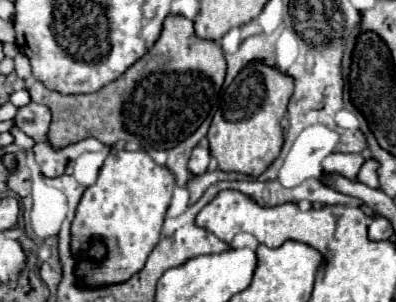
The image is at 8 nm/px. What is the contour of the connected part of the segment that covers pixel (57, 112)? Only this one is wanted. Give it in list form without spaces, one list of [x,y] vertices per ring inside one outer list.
[[[167,16],[163,24],[163,32],[155,46],[137,60],[121,78],[115,82],[103,86],[101,90],[93,94],[59,94],[51,92],[39,80],[29,80],[27,90],[31,92],[33,102],[41,102],[47,108],[51,108],[51,148],[65,148],[67,144],[75,144],[83,138],[97,138],[103,144],[117,144],[119,140],[125,142],[125,148],[129,150],[169,150],[183,142],[189,134],[193,134],[199,124],[207,118],[211,106],[217,102],[219,90],[225,80],[225,56],[221,50],[221,44],[217,40],[203,40],[195,36],[193,20],[187,20],[185,16]]]

